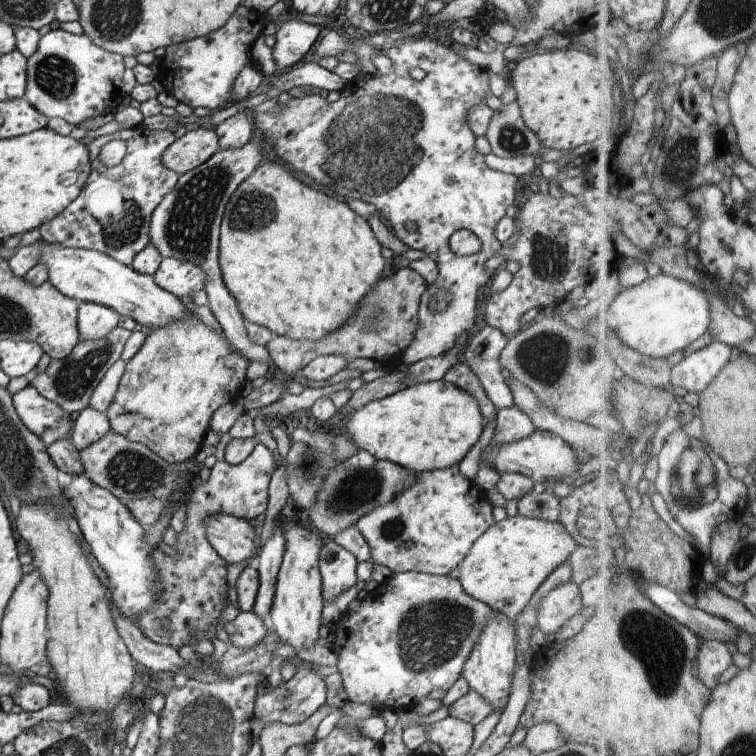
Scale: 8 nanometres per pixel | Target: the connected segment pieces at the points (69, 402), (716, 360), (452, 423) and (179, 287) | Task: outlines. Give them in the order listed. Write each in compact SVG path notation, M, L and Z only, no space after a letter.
M115 327L108 340L102 338L79 341L64 362L55 362L52 359L40 376L36 376L34 386L43 398L58 404L65 412L71 414L85 410L89 406L90 396L96 390L96 386L100 384L114 362L121 358L126 340L130 336L131 332L128 329Z
M712 341L674 367L672 383L685 387L690 392L701 394L732 362L732 356L734 345Z
M443 378L437 381L428 381L425 383L410 384L406 389L396 392L394 395L388 396L387 398L370 402L357 410L347 414L347 418L340 418L344 420L344 425L347 426L347 437L355 446L360 450L364 450L369 454L372 454L377 460L386 460L394 462L399 466L405 467L412 473L416 474L422 471L433 471L438 469L450 468L453 465L458 465L460 461L468 454L468 451L478 442L480 434L482 434L484 428L484 418L480 412L478 402L472 398L472 394L468 394L466 390L458 388L453 385L452 382L446 382Z
M164 258L154 278L163 290L178 298L192 297L194 292L205 288L205 273L200 266L174 258Z

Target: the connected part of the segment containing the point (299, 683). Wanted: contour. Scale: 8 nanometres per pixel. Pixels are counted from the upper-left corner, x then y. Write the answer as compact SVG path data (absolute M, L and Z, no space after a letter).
M297 668L296 675L288 682L280 685L264 696L258 696L255 703L254 716L262 723L278 722L281 724L298 724L315 714L327 700L327 687L325 680L308 668Z

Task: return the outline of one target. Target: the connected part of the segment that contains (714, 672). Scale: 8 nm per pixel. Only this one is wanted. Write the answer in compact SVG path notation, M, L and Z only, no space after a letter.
M705 640L699 656L699 676L710 689L720 686L720 676L734 664L734 654L726 642Z

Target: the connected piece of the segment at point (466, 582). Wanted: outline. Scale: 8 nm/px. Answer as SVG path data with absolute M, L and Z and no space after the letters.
M518 513L489 526L472 544L454 574L472 598L504 612L516 630L518 614L528 606L534 592L550 574L569 560L577 545L560 522L528 518Z

